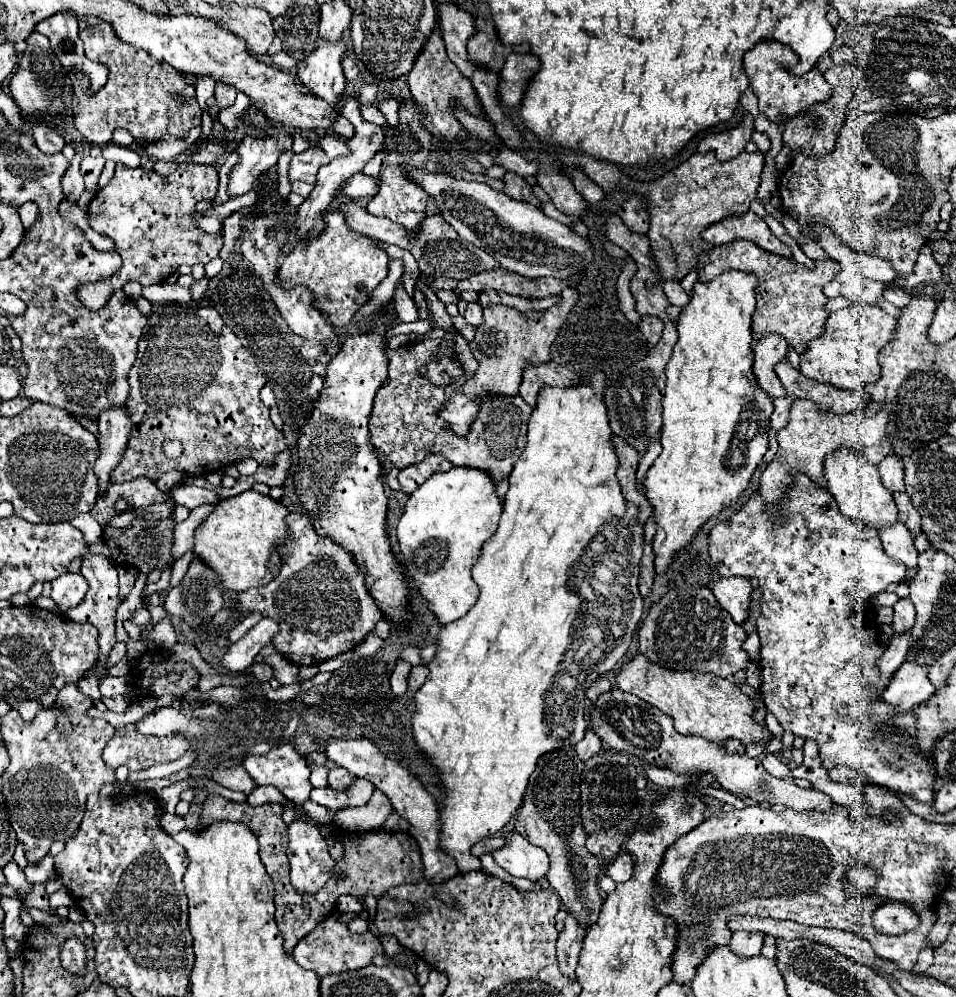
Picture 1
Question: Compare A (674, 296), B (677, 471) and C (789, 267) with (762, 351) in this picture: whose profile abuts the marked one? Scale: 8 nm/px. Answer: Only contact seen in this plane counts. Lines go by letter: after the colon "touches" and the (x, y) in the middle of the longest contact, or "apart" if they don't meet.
A: apart
B: touches (754, 376)
C: touches (774, 334)

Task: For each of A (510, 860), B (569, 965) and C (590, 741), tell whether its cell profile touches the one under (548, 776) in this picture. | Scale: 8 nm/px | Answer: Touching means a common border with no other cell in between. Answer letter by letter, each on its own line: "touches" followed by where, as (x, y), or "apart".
A: touches (536, 846)
B: touches (577, 921)
C: touches (575, 755)

